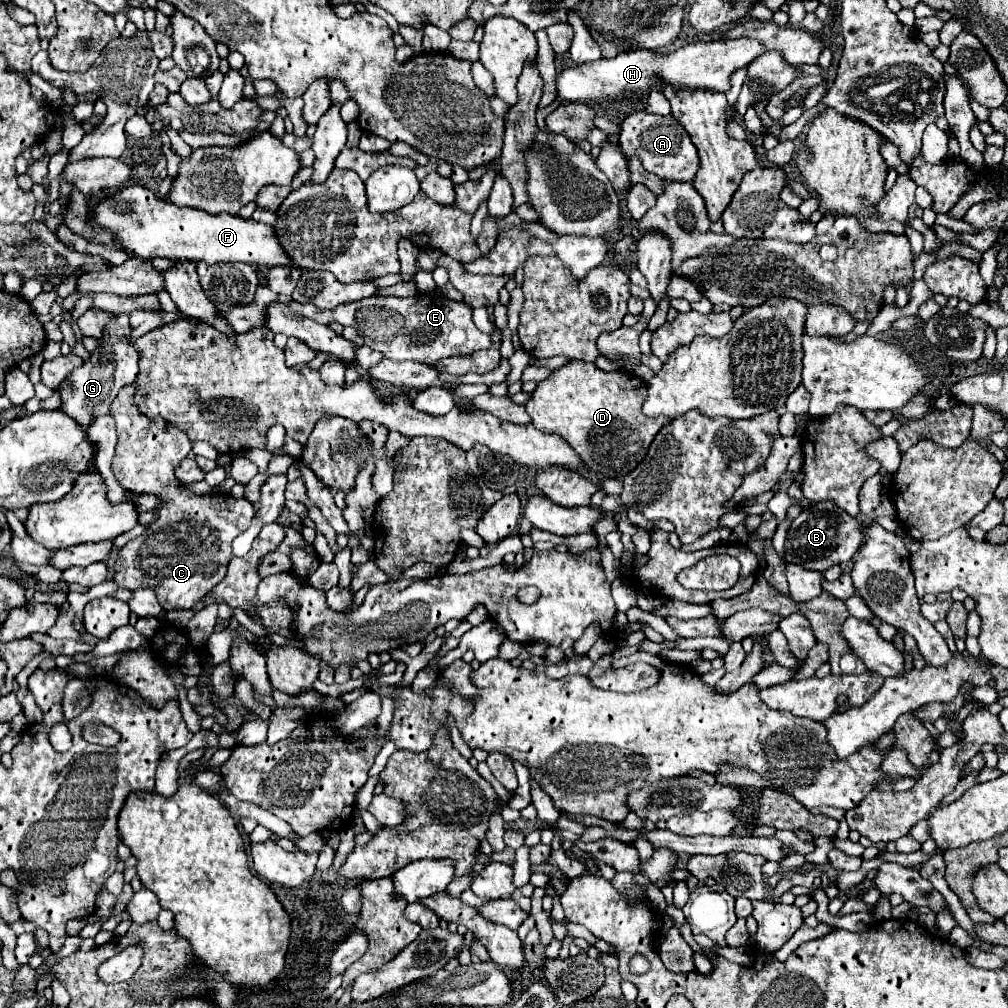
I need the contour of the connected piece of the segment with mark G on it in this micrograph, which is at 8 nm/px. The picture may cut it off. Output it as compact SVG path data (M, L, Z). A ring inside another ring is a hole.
M127 313L115 315L105 327L103 327L103 337L99 339L99 347L91 353L89 359L83 361L81 367L77 367L69 379L71 383L63 383L61 385L61 397L63 397L63 405L61 411L71 415L73 419L77 419L77 423L87 431L89 423L107 413L113 399L117 397L119 389L123 389L127 383L135 381L137 375L137 361L141 357L139 349L135 347L133 341L127 341L127 337L131 335L131 321Z

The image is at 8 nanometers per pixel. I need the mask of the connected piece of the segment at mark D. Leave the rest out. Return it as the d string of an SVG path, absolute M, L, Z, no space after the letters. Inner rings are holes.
M571 361L569 365L557 369L549 379L541 381L537 391L533 393L533 399L525 405L527 413L533 419L533 425L543 433L555 433L567 441L573 451L579 455L581 463L595 473L601 473L605 477L623 479L627 477L647 455L655 435L663 429L663 425L669 423L669 419L663 417L647 417L643 415L641 407L647 399L647 383L635 377L633 373L605 373L595 363L585 361Z

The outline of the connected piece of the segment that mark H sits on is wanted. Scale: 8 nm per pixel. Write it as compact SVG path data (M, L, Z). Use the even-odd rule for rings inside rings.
M717 39L717 41L697 41L689 43L673 53L657 53L647 49L637 49L629 53L619 53L615 59L599 59L593 63L583 63L573 69L565 69L557 75L557 95L565 101L603 101L619 99L619 95L643 97L651 89L663 91L665 85L679 87L699 87L719 93L731 89L731 73L739 67L747 67L751 61L761 57L767 49L757 39ZM663 81L663 83L661 83Z

